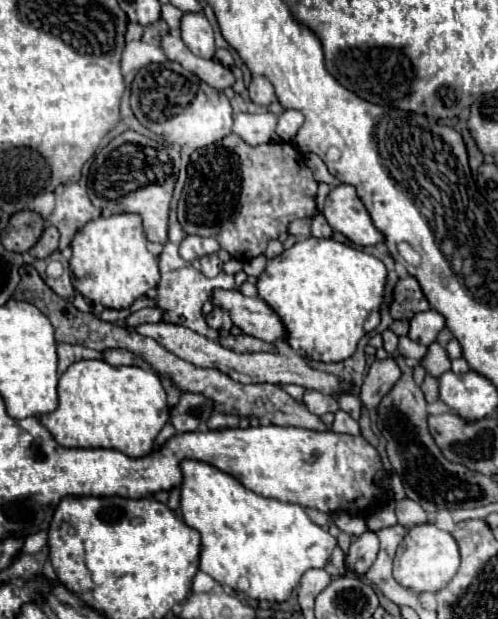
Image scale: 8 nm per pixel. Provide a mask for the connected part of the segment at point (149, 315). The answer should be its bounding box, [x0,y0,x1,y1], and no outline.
[121,308,165,326]

